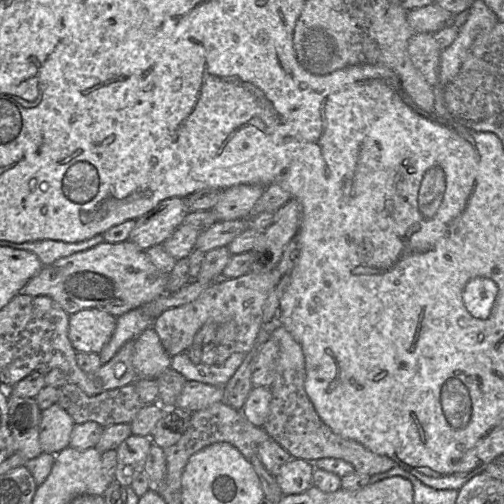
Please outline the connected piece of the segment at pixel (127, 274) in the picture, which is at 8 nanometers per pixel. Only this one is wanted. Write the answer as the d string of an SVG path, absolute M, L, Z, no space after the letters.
M104 241L44 265L19 293L49 296L69 315L83 309L96 308L118 317L166 294L168 276L151 262L145 250L133 242Z

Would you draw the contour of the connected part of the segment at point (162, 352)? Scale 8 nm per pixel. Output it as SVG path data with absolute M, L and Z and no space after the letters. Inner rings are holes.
M152 327L144 330L134 339L133 366L137 378L144 379L155 379L171 368L171 356Z

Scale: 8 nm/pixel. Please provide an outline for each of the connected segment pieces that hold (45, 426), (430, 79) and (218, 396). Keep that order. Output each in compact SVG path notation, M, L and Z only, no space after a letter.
M57 403L42 410L39 427L39 442L42 451L58 454L69 447L70 436L75 426L71 416Z
M417 33L409 40L411 61L432 88L439 82L441 52L433 33Z
M197 381L185 383L175 407L190 412L199 411L223 401L224 387Z

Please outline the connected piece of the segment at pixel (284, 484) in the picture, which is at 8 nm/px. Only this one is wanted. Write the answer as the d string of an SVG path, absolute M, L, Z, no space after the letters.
M291 458L274 476L283 495L300 494L313 486L314 465L307 460Z

